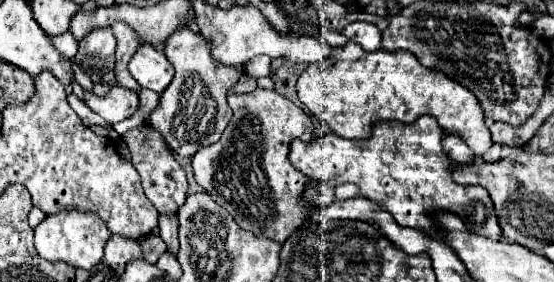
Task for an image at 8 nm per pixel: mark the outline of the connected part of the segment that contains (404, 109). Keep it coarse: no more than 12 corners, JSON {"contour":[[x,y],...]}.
{"contour":[[407,50],[315,62],[297,96],[337,136],[429,114],[477,156],[475,94]]}

